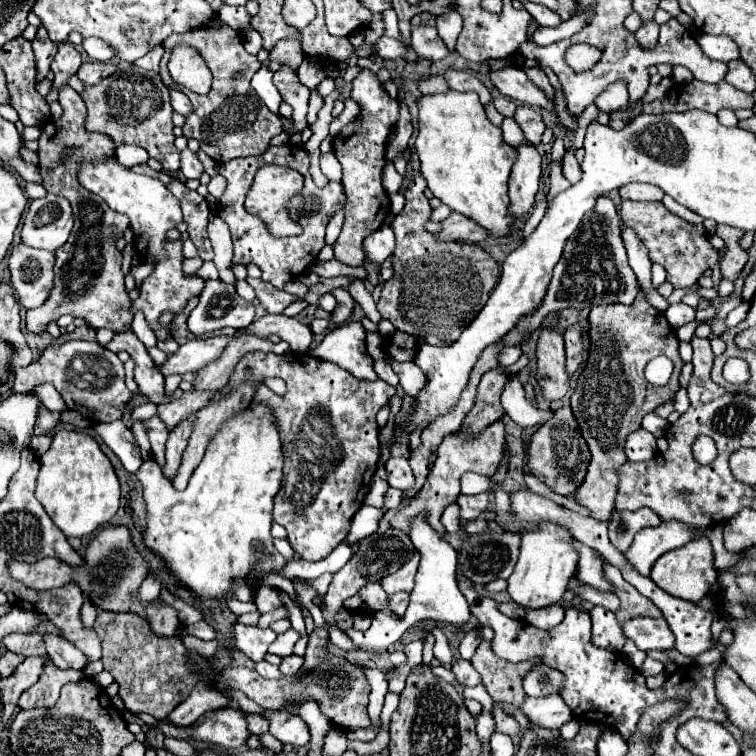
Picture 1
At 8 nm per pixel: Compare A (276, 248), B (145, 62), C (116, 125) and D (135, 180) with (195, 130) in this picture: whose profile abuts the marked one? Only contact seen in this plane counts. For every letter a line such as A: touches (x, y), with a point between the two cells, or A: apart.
A: touches (245, 156)
B: touches (161, 58)
C: touches (162, 81)
D: apart

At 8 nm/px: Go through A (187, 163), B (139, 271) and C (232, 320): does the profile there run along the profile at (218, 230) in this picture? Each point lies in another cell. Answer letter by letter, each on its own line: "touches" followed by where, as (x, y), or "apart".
A: apart
B: apart
C: touches (225, 281)

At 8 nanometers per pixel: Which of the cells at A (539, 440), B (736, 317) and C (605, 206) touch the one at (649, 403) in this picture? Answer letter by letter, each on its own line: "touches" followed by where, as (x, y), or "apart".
A: touches (586, 444)
B: apart
C: touches (617, 302)

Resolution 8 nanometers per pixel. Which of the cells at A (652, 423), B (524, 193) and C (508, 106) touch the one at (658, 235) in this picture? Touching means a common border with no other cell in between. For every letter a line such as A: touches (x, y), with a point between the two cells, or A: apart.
A: apart
B: apart
C: apart

